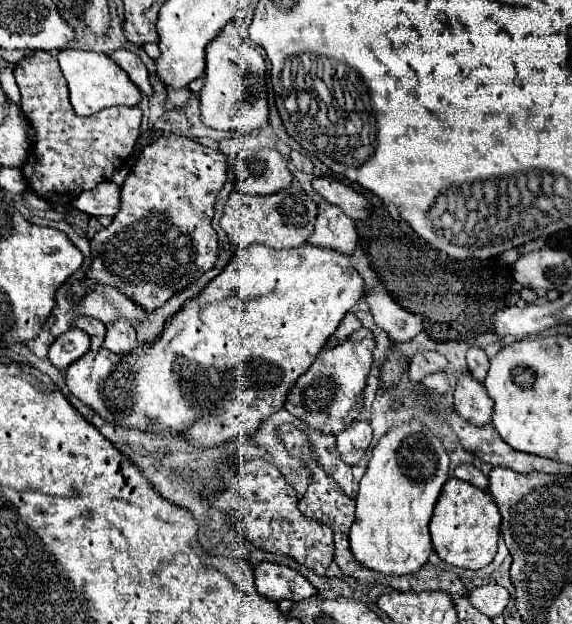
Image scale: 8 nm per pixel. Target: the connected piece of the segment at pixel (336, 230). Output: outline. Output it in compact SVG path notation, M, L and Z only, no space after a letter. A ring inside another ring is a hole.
M320 201L314 233L308 237L306 243L350 255L356 247L356 239L358 235L354 221L348 215L344 215L340 207L334 207L328 201Z

